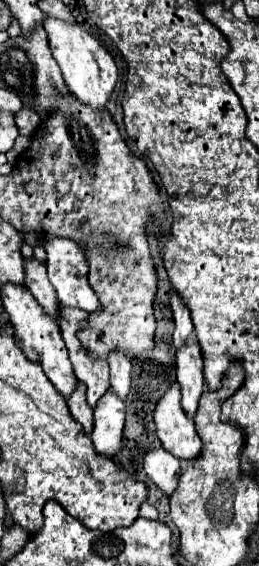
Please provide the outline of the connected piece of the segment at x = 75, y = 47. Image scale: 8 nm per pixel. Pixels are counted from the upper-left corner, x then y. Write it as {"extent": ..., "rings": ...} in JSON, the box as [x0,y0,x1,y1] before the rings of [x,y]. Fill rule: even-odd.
{"extent":[43,18,117,112],"rings":[[[47,18],[43,28],[49,36],[53,58],[57,60],[63,72],[69,92],[85,106],[91,106],[97,112],[107,112],[107,102],[117,84],[117,66],[113,62],[113,56],[79,24],[67,24],[57,18]]]}

